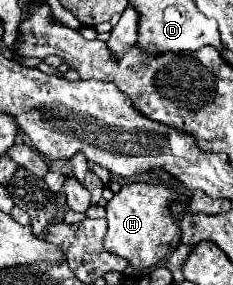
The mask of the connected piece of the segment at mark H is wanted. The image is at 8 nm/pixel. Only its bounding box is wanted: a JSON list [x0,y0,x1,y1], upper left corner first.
[104,183,186,269]

